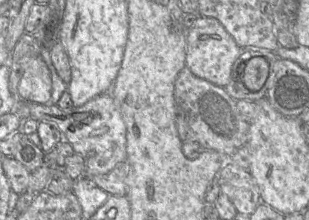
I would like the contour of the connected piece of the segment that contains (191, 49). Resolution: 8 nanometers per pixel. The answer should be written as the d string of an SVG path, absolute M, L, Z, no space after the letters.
M199 16L186 33L186 67L198 78L224 88L229 82L240 49L218 20Z

